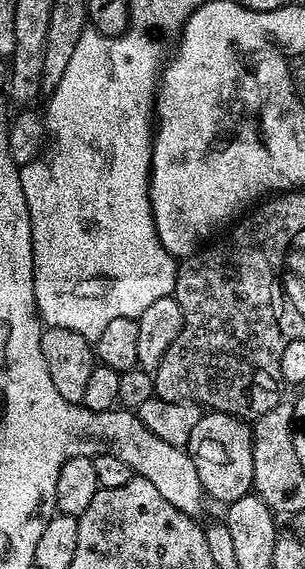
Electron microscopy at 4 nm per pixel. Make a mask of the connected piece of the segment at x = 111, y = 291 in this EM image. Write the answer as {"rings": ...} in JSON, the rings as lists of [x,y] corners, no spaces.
{"rings":[[[87,27],[76,42],[76,51],[72,51],[72,59],[68,59],[68,67],[60,83],[45,98],[46,132],[48,144],[35,161],[21,166],[20,187],[24,187],[24,199],[30,212],[32,227],[32,251],[34,252],[34,298],[38,304],[38,315],[43,326],[64,331],[76,331],[76,335],[85,341],[96,343],[100,339],[100,331],[112,323],[112,319],[133,317],[137,319],[156,299],[164,299],[174,292],[178,265],[175,257],[160,243],[154,226],[154,216],[150,210],[150,147],[152,144],[152,114],[156,100],[156,82],[160,76],[160,61],[158,65],[158,49],[154,46],[154,37],[146,29],[127,28],[118,37],[104,37]]]}

